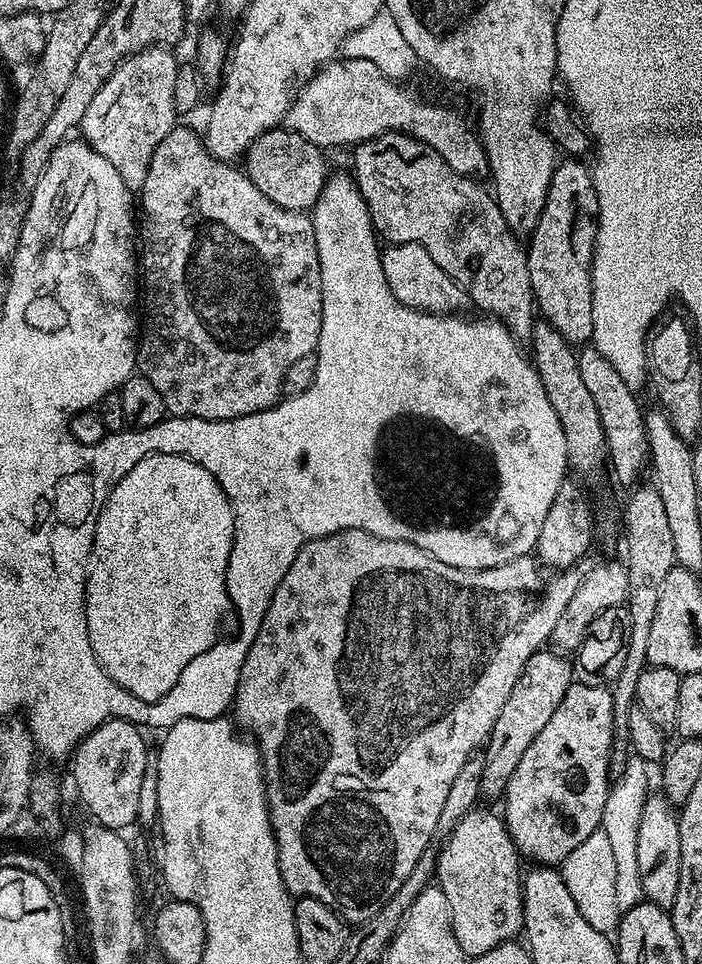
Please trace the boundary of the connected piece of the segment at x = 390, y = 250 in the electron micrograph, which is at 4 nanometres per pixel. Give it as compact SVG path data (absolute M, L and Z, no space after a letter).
M418 243L387 245L382 251L383 274L398 302L419 312L436 315L451 315L461 311L468 304L464 288L456 282L431 258L429 251Z

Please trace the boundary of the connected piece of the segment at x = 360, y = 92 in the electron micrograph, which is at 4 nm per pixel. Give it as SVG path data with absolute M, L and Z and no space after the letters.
M345 59L343 62L329 62L295 93L292 107L288 109L286 126L292 132L302 134L302 138L317 144L321 150L336 148L339 144L355 146L388 132L402 132L405 136L413 136L415 140L421 140L426 146L430 146L430 150L437 152L446 166L450 166L458 174L479 177L479 172L483 173L487 169L488 159L477 129L473 125L471 128L454 109L447 108L444 104L431 104L400 87L402 86L397 81L392 80L371 61Z

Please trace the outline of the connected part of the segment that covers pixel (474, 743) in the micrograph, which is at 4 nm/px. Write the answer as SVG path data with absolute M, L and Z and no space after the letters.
M351 528L323 536L317 540L312 540L309 544L304 544L302 550L298 550L290 570L286 570L286 574L280 577L278 590L274 590L274 598L270 602L270 610L266 610L266 618L262 618L262 626L258 626L258 634L250 646L250 654L246 654L246 662L242 662L242 678L234 701L234 713L236 712L237 716L235 719L241 725L244 723L246 727L252 728L253 734L251 733L251 735L254 737L256 747L260 750L264 765L264 789L268 795L268 813L272 816L272 833L276 836L278 866L282 874L282 882L288 887L288 891L292 893L293 897L318 898L318 902L330 906L330 910L337 912L343 920L348 921L349 925L352 926L374 918L374 914L378 914L378 910L382 910L382 906L386 906L386 902L390 902L390 898L394 898L394 894L402 886L402 882L406 882L410 870L414 870L418 858L422 858L422 854L429 851L431 844L428 843L434 840L436 836L438 817L442 814L442 805L446 803L450 785L453 784L455 776L458 775L458 770L462 770L462 765L487 741L494 721L498 719L498 713L502 711L502 706L506 702L506 697L510 694L510 690L514 690L514 682L518 682L518 674L522 674L529 658L541 651L551 641L554 626L558 626L558 618L562 618L562 614L566 611L566 605L570 603L570 598L574 598L574 590L578 590L582 572L579 567L573 566L553 575L556 577L549 582L544 597L540 597L540 571L542 571L541 565L538 563L537 557L532 554L519 556L510 561L509 564L499 564L493 568L469 570L446 566L446 562L438 562L438 558L434 558L426 550L422 550L410 542L378 538L374 534L363 532L360 528Z

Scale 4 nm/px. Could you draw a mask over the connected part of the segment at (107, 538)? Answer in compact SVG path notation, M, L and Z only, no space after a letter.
M154 454L148 455L134 466L114 486L107 496L102 510L98 514L98 522L92 539L92 549L88 555L86 566L86 590L84 591L84 609L86 610L86 630L90 638L90 646L102 666L102 670L114 683L130 690L134 698L142 702L158 702L178 682L178 674L186 670L189 662L194 662L198 654L206 654L210 646L221 639L220 623L224 615L229 615L230 601L226 590L226 566L230 562L230 550L234 546L234 530L236 520L233 518L232 504L228 495L218 485L217 479L205 467L198 466L182 455Z

